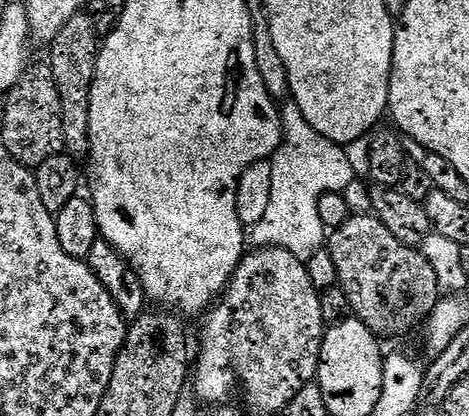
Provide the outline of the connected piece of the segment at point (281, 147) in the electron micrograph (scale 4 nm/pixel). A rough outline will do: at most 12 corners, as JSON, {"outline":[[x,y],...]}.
{"outline":[[281,110],[256,247],[304,260],[324,249],[321,196],[350,191],[346,149]]}

